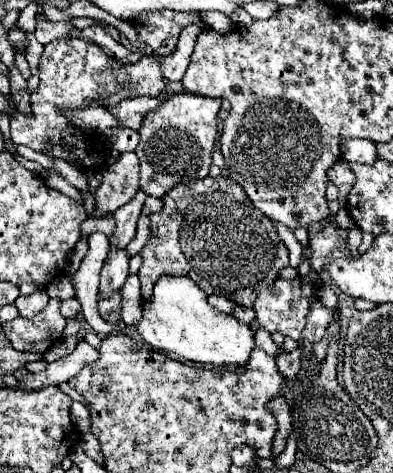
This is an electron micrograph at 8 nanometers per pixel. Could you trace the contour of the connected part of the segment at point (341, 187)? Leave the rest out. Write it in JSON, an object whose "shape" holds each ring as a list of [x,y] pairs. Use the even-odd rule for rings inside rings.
{"shape":[[[340,159],[330,171],[328,171],[328,177],[330,177],[330,181],[338,187],[338,191],[340,191],[340,205],[344,207],[346,203],[348,203],[348,193],[350,193],[350,189],[352,189],[352,185],[354,185],[354,173],[350,171],[350,165],[348,165],[348,161],[344,161],[344,159]]]}

